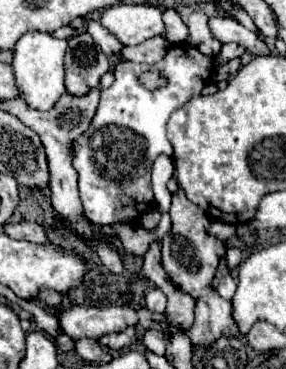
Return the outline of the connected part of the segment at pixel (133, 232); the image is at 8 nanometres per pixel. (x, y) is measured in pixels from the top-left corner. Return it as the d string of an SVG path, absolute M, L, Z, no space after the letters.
M162 214L162 220L158 224L156 230L148 232L148 230L142 230L138 226L118 226L118 230L114 230L114 226L94 226L96 230L102 230L104 234L110 234L112 238L116 238L124 252L126 254L138 254L138 256L144 256L144 252L148 250L148 244L152 240L158 240L162 238L168 230L170 230L170 216L168 214Z

